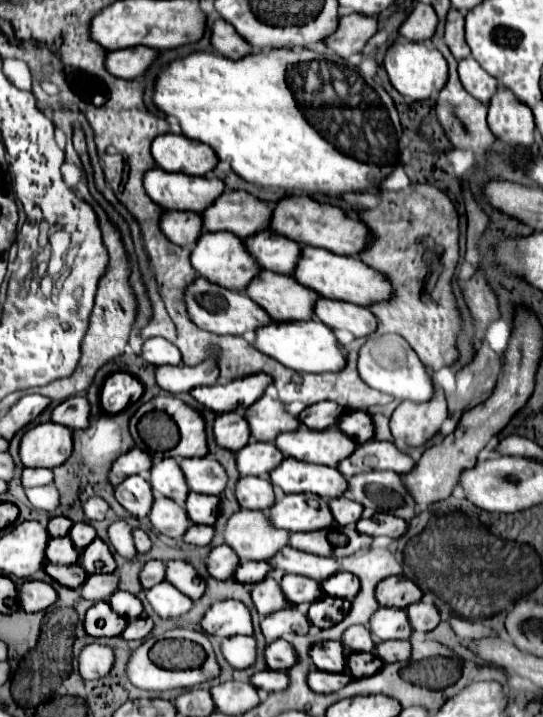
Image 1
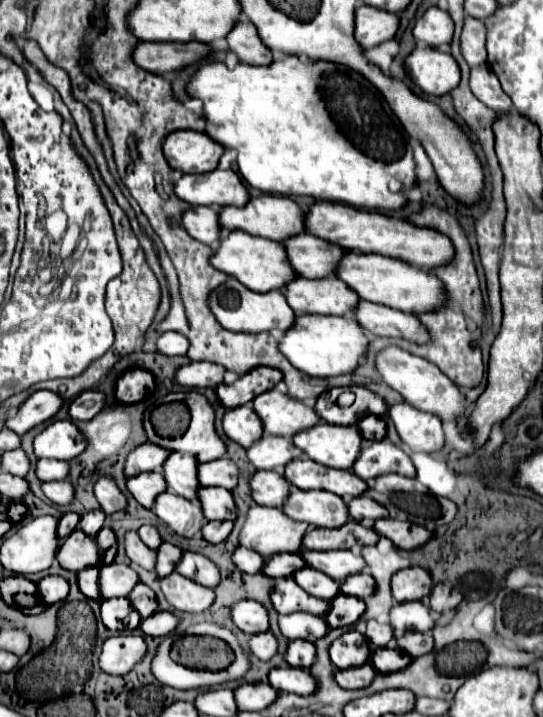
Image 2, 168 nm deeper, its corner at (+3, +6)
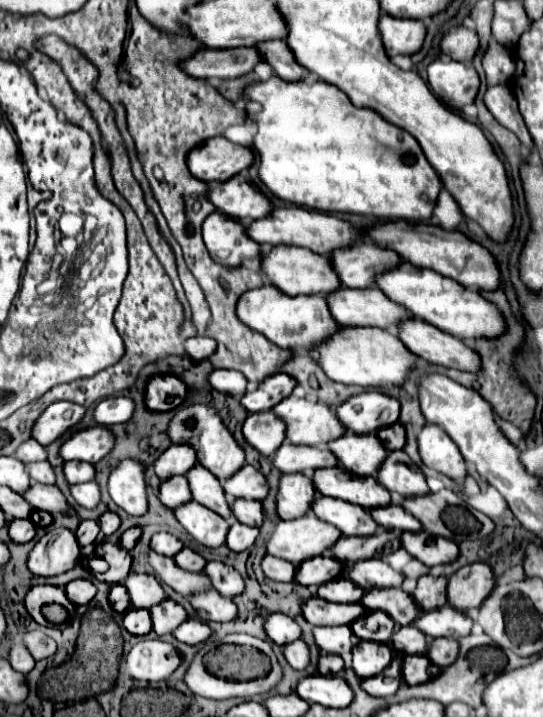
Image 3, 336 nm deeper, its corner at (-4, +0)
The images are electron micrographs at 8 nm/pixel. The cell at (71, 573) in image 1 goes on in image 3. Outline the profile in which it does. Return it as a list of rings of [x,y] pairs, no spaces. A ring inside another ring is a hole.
[[[116,583],[116,585],[110,587],[108,601],[110,601],[112,609],[118,611],[118,613],[124,613],[124,611],[130,607],[130,603],[128,603],[128,593],[124,591],[124,585],[120,585],[120,583]]]

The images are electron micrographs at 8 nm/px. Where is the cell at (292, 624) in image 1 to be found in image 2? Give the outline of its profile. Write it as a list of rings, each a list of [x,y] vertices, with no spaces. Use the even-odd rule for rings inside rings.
[[[291,613],[291,615],[281,615],[279,617],[279,627],[281,633],[287,639],[321,639],[329,631],[329,625],[325,625],[325,619],[319,615],[311,613]]]

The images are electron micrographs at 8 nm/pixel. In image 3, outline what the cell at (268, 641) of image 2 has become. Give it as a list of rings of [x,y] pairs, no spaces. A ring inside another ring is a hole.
[[[292,641],[292,643],[286,643],[284,647],[282,647],[282,655],[284,655],[284,659],[288,661],[288,665],[292,667],[292,669],[304,669],[306,665],[308,665],[308,661],[310,661],[310,657],[308,657],[308,645],[304,643],[304,641]]]

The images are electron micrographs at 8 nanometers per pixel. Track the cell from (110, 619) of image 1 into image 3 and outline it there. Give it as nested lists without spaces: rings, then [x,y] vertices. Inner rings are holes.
[[[128,609],[124,613],[124,629],[132,635],[148,635],[152,631],[152,621],[148,609]]]

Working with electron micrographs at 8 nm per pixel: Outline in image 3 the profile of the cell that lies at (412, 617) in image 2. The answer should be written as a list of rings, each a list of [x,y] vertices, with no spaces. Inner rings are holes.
[[[444,605],[442,609],[432,609],[432,611],[420,611],[416,615],[414,623],[416,629],[420,629],[428,639],[434,637],[460,637],[468,635],[472,627],[472,619],[468,613],[456,611],[450,605]]]

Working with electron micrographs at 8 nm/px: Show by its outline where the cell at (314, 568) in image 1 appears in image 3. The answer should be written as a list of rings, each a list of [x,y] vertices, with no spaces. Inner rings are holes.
[[[382,559],[348,561],[342,565],[342,577],[354,581],[364,591],[368,587],[400,587],[400,573]]]

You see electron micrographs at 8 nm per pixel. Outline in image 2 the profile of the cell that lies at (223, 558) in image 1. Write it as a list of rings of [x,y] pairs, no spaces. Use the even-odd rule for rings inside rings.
[[[237,547],[237,551],[233,553],[233,563],[245,571],[245,573],[261,573],[263,565],[265,565],[265,559],[253,551],[253,549],[245,549],[245,547]]]

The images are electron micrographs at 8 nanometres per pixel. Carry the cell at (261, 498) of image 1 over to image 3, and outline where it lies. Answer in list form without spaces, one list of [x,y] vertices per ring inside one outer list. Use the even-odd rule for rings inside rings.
[[[302,473],[282,475],[278,483],[278,497],[276,497],[276,511],[280,519],[296,519],[300,515],[306,515],[310,509],[308,503],[312,503],[312,483],[308,483],[308,477]]]

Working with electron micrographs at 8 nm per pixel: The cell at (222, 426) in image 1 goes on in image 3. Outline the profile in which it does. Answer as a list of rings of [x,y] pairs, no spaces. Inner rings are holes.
[[[270,411],[250,413],[242,425],[244,439],[264,457],[270,457],[284,441],[284,423]]]

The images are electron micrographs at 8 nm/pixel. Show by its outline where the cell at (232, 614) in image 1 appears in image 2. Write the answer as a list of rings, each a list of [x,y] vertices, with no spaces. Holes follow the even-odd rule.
[[[239,601],[235,603],[231,617],[235,621],[235,625],[245,631],[245,633],[261,633],[261,631],[269,631],[269,613],[267,609],[257,603],[257,601]]]

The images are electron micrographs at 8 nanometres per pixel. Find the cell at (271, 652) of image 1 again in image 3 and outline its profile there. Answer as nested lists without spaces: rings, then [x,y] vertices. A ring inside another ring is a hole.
[[[320,655],[318,673],[320,675],[338,675],[344,669],[344,661],[340,655]]]

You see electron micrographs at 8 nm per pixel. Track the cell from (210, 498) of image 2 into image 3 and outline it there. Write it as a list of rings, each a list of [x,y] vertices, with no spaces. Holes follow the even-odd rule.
[[[236,499],[234,503],[230,503],[230,509],[236,517],[238,523],[250,525],[250,527],[260,527],[264,513],[260,507],[260,501],[248,501],[248,499]]]

